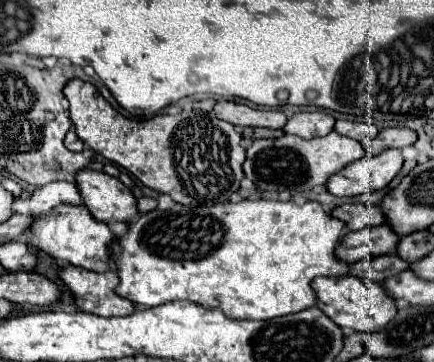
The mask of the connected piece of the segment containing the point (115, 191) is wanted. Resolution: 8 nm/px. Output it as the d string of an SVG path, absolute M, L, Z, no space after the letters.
M81 170L77 172L77 188L91 216L99 222L131 222L139 218L137 198L119 178L105 172Z

